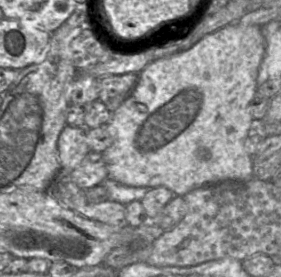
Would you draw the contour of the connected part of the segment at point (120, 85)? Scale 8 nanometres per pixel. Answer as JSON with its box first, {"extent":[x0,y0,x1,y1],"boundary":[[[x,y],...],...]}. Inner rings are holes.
{"extent":[98,73,137,113],"boundary":[[[126,73],[98,79],[98,100],[113,113],[129,95],[137,78],[136,73]]]}

